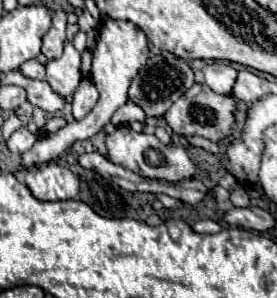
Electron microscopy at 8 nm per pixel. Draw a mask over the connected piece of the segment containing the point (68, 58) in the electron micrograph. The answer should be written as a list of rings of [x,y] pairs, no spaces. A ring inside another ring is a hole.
[[[72,42],[64,44],[64,54],[60,58],[48,60],[46,64],[46,80],[60,96],[70,98],[76,86],[80,84],[81,54],[72,46]]]

